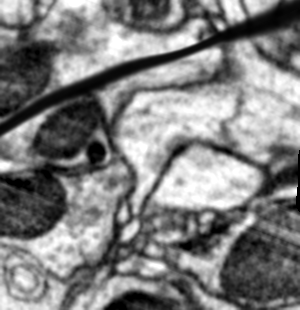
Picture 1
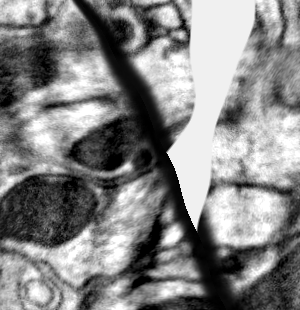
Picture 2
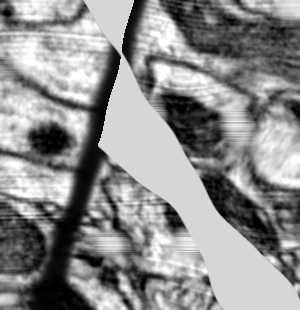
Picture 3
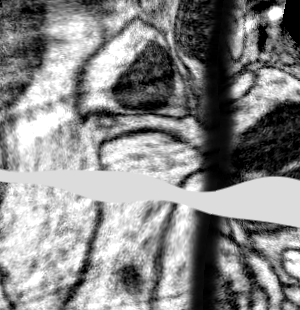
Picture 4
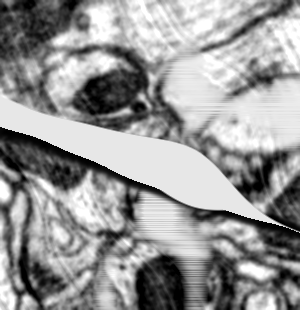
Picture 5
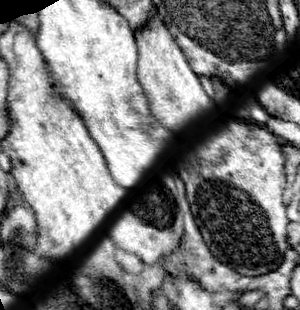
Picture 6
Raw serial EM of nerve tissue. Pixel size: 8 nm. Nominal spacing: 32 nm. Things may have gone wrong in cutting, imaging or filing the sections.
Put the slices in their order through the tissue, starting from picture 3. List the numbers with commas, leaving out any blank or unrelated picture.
3, 4, 6, 5, 2, 1

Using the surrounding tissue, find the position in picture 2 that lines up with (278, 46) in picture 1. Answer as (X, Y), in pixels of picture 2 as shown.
(299, 91)

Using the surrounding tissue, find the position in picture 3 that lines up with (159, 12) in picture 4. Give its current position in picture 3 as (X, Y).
(252, 145)

